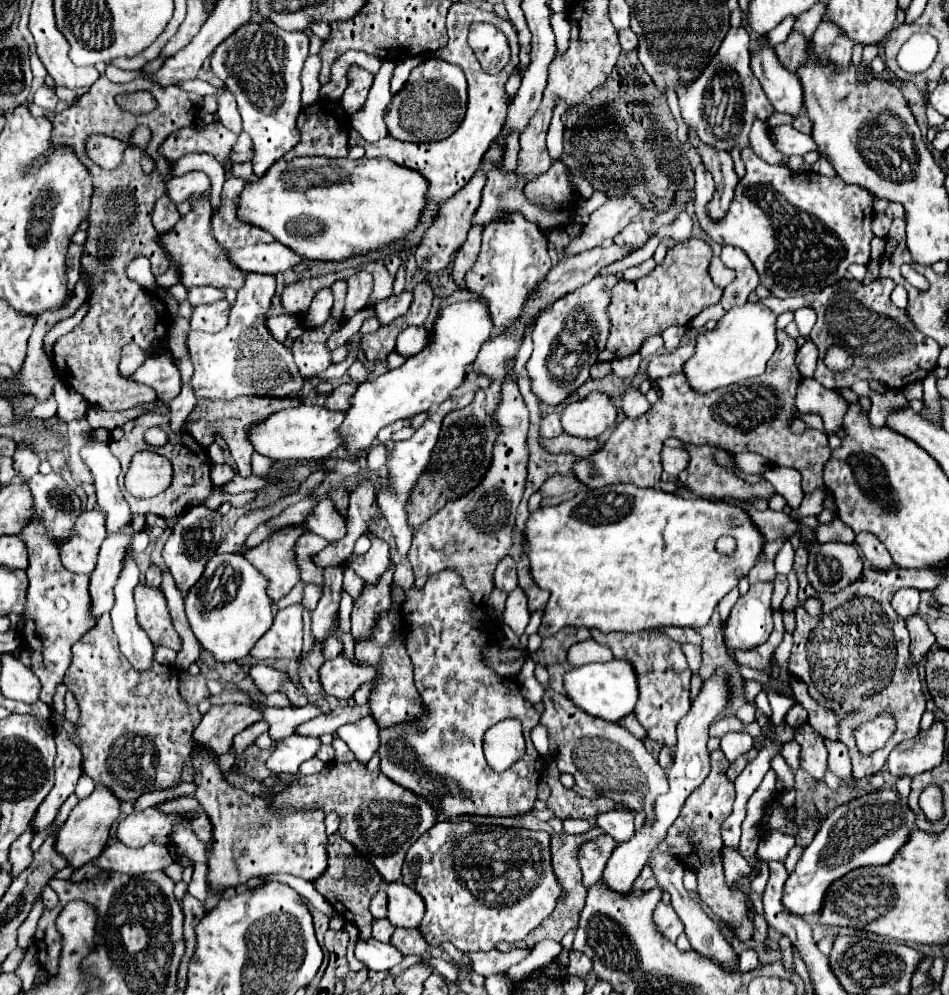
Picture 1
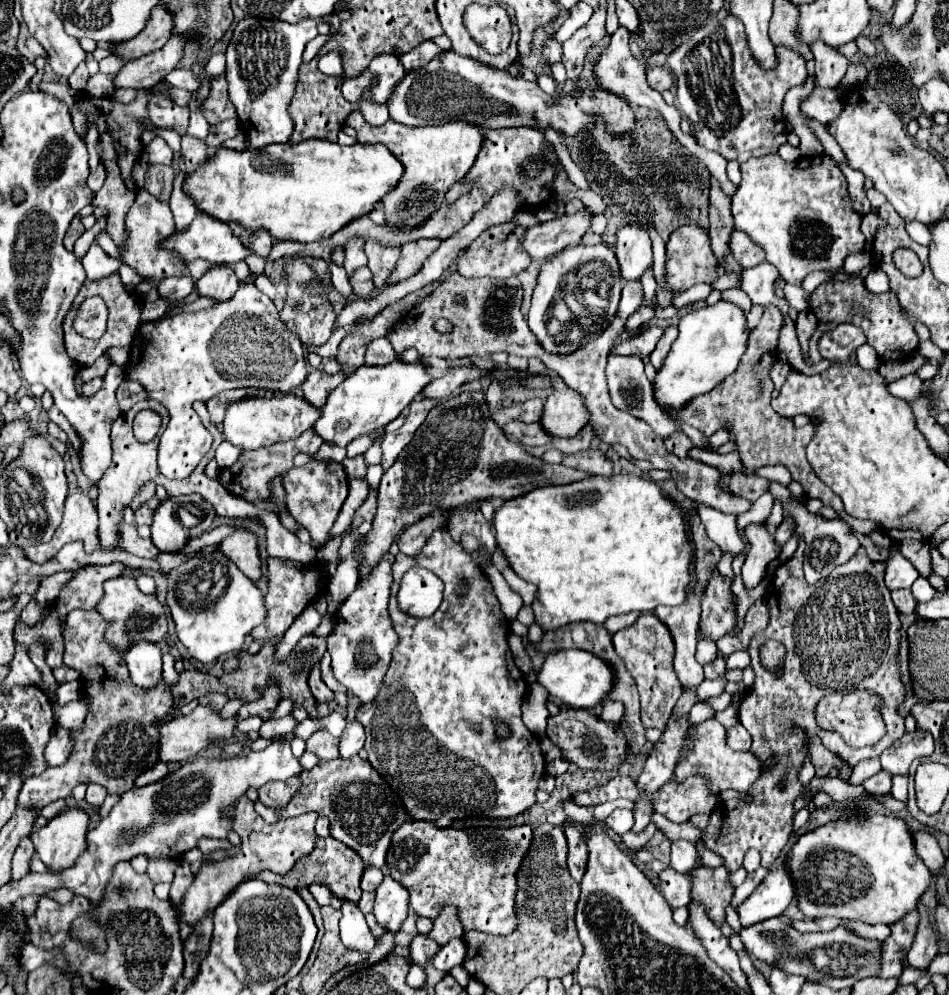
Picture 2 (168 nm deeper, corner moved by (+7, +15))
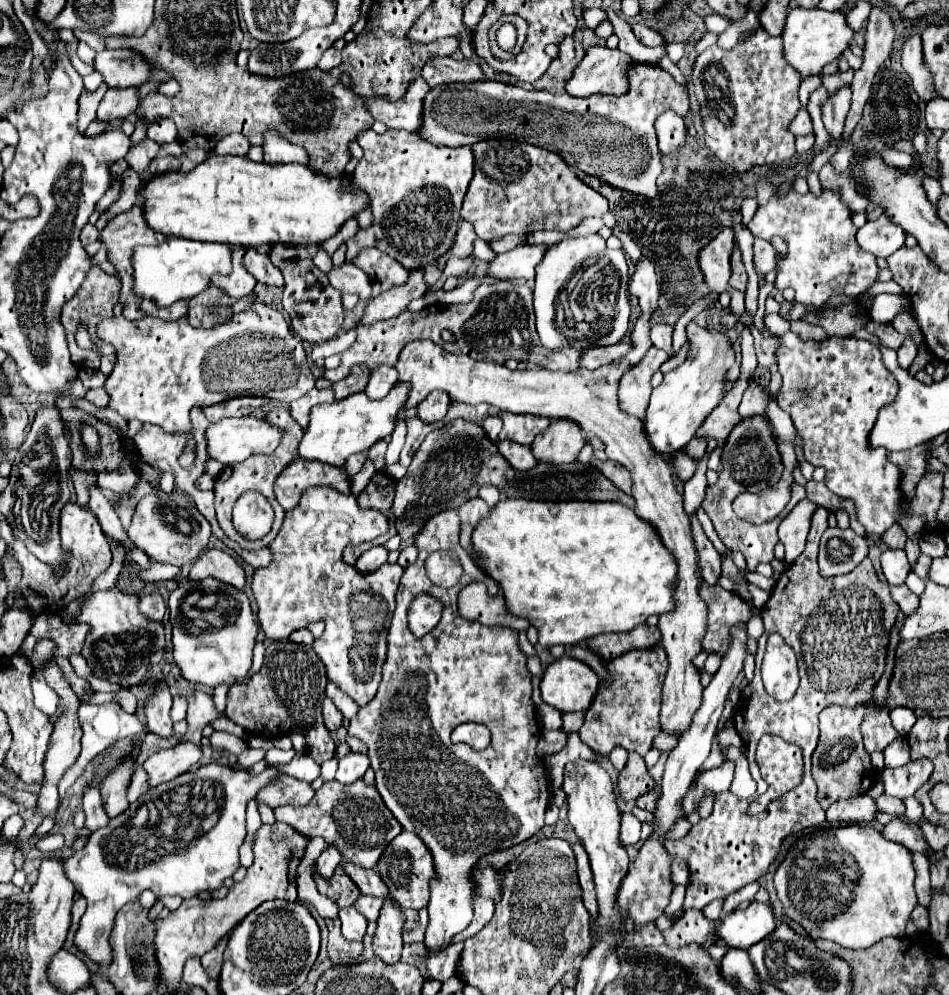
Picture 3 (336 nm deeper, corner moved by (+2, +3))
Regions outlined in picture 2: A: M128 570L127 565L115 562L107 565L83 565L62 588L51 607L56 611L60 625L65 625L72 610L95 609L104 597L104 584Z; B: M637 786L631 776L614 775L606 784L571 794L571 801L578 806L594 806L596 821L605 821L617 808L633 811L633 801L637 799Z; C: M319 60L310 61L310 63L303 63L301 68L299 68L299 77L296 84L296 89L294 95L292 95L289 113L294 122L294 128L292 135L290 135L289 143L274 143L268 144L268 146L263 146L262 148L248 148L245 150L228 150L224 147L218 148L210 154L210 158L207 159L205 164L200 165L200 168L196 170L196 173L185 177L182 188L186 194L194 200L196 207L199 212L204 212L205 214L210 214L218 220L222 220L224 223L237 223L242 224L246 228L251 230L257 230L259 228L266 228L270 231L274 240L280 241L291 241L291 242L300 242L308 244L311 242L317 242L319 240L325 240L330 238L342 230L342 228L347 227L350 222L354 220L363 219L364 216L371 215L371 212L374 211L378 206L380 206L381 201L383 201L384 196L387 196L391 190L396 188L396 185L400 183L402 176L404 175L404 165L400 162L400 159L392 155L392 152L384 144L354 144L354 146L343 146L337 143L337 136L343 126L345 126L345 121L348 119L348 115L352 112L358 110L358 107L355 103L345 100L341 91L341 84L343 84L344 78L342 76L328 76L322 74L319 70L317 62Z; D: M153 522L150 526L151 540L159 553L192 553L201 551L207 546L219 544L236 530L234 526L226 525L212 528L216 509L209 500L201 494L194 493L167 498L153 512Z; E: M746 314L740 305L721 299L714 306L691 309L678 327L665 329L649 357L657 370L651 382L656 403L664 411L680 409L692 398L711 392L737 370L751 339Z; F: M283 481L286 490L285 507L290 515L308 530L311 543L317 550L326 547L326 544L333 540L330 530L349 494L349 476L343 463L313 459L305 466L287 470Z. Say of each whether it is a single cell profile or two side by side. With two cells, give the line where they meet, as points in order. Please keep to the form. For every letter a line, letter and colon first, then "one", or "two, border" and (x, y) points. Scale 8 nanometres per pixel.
A: one
B: two, border (632, 801), (619, 798), (604, 801), (594, 807)
C: two, border (289, 143), (297, 143), (310, 137), (326, 139), (336, 143)
D: two, border (211, 527), (196, 537), (192, 537), (182, 548), (182, 552)
E: two, border (677, 327), (678, 333), (659, 370)
F: one

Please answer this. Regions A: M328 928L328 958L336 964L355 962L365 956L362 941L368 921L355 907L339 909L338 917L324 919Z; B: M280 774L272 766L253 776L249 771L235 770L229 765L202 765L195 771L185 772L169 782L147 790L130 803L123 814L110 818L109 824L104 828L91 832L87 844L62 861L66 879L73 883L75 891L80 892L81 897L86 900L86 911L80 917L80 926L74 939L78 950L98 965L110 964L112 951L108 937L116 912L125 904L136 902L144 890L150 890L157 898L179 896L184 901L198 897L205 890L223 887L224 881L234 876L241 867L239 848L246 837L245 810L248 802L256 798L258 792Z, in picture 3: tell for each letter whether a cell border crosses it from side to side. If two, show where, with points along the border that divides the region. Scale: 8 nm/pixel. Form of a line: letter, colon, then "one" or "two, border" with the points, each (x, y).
A: two, border (338, 917), (342, 934), (347, 939), (361, 941)
B: one

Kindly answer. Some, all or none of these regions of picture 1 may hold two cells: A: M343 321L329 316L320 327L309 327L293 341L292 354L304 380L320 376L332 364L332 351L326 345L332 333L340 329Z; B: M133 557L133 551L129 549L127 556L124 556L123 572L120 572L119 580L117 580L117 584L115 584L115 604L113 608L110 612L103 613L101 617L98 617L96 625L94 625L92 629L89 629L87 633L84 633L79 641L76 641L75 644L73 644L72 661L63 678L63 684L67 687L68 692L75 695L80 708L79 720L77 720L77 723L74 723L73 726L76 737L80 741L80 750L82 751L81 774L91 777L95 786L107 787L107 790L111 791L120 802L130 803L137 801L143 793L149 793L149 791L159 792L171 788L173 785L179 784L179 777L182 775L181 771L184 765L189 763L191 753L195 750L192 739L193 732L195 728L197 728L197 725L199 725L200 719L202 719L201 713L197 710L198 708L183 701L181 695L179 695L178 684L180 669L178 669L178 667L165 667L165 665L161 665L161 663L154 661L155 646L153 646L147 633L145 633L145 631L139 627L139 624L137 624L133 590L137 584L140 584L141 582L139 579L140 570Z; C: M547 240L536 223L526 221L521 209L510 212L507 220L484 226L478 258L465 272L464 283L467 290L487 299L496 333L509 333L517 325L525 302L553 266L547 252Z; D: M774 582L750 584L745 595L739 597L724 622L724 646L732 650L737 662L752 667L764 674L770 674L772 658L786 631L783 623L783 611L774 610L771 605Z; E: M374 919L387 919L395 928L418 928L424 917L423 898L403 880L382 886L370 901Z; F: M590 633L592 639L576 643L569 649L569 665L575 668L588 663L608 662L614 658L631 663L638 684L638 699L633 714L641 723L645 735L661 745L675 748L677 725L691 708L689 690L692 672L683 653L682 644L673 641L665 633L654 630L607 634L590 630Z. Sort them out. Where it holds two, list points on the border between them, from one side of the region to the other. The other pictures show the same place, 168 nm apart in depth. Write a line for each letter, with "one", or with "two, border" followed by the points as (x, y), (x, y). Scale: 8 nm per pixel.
A: one
B: two, border (110, 612), (112, 629), (122, 655), (139, 670), (150, 667), (154, 661)
C: one
D: two, border (773, 609), (771, 611), (773, 625), (766, 641), (749, 649), (735, 649), (733, 651)
E: two, border (384, 886), (387, 898), (386, 918)
F: two, border (592, 638), (608, 647), (614, 657)

